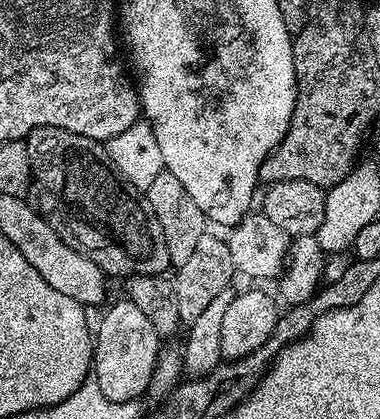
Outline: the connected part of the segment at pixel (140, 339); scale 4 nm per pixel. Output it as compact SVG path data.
M121 297L114 307L108 307L104 308L101 324L95 327L91 371L107 401L131 403L146 394L157 355L163 347L151 321L147 321L147 316L128 297Z

